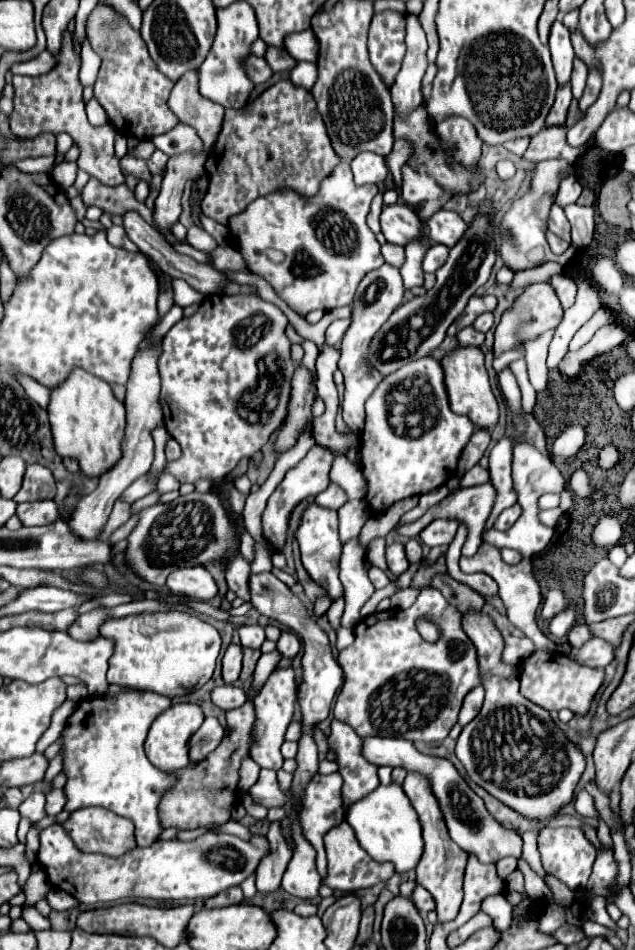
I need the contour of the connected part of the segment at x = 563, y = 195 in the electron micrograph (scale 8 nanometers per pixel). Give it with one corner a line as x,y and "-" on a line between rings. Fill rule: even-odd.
573,176
565,178
563,184
561,184
561,188
559,188
559,200
557,200
557,204
561,208
565,208
567,204
575,204
577,198
581,196
581,190
583,190
581,184

